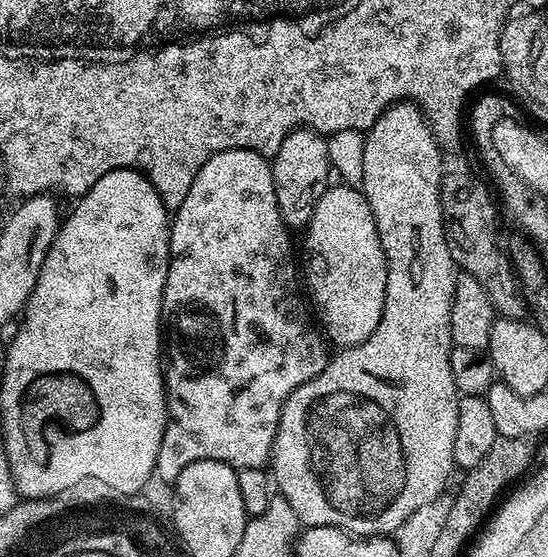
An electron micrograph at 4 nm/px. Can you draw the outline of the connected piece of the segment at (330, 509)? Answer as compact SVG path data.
M414 102L393 104L379 115L377 122L366 129L364 140L364 176L361 183L363 197L369 202L369 210L373 210L373 218L377 226L379 241L383 253L387 256L387 289L385 290L385 306L381 314L381 322L377 322L377 330L365 342L353 344L335 353L328 359L325 370L317 374L309 382L297 386L293 394L284 402L281 418L277 426L277 434L273 442L273 450L269 461L269 472L273 477L274 487L278 495L283 496L293 506L300 525L329 526L342 528L357 536L386 536L397 532L409 514L420 509L426 503L433 502L445 492L446 480L452 476L455 468L453 458L453 438L457 435L457 406L460 394L453 386L453 370L449 370L449 354L453 347L451 342L451 303L455 289L457 269L455 260L449 254L447 230L443 219L443 203L439 197L439 185L443 183L445 167L441 145L431 132L427 117L423 115L420 105Z

